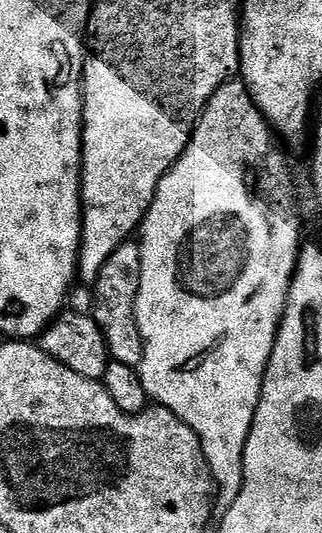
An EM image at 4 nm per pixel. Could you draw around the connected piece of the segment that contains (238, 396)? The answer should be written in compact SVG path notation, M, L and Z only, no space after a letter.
M225 83L209 98L199 116L199 123L191 129L191 141L181 154L179 161L163 175L155 191L153 202L145 214L143 223L137 229L139 245L139 289L135 299L135 321L143 339L143 361L138 366L139 380L144 391L158 407L168 408L186 428L199 438L203 457L211 470L216 505L220 509L233 506L235 493L243 485L243 442L249 438L255 411L259 405L259 395L263 385L263 375L267 369L267 359L275 345L275 335L279 332L279 320L283 317L283 307L287 304L288 288L295 273L301 239L299 240L299 212L295 209L295 192L291 189L291 172L287 160L275 149L271 141L272 133L262 117L252 108L244 96L235 96L230 83Z

